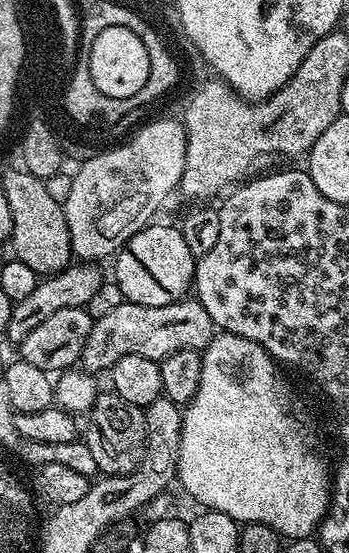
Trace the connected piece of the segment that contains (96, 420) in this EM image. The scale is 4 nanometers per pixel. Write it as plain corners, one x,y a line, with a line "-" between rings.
113,391
99,392
88,413
90,421
84,442
94,456
97,470
104,475
129,475
140,467
148,440
143,408
131,405

